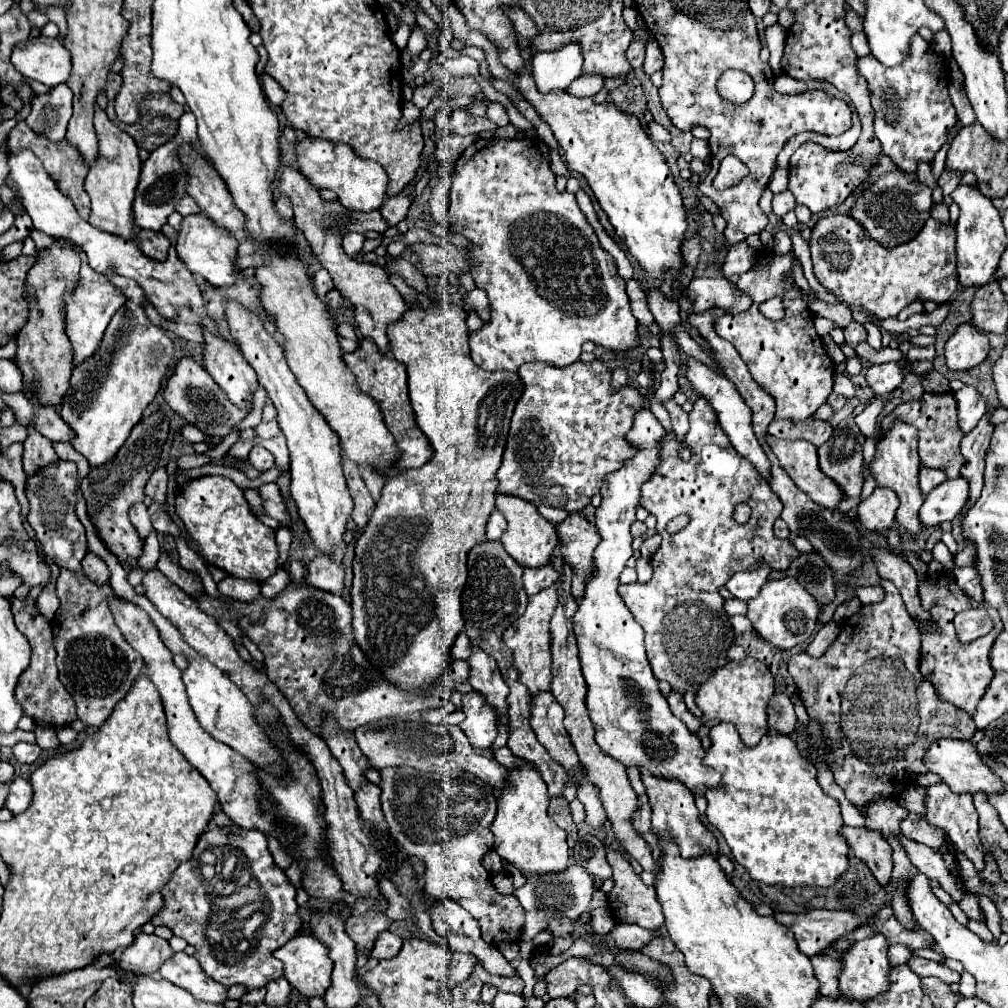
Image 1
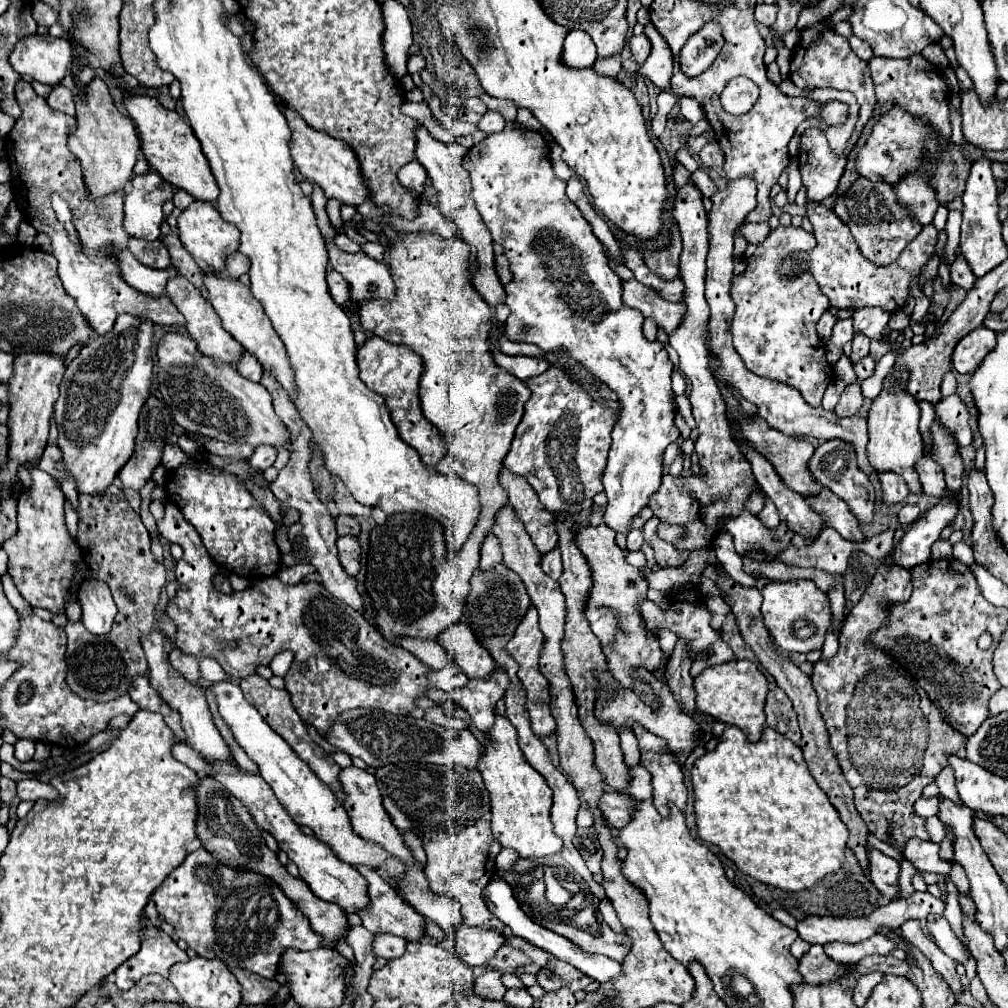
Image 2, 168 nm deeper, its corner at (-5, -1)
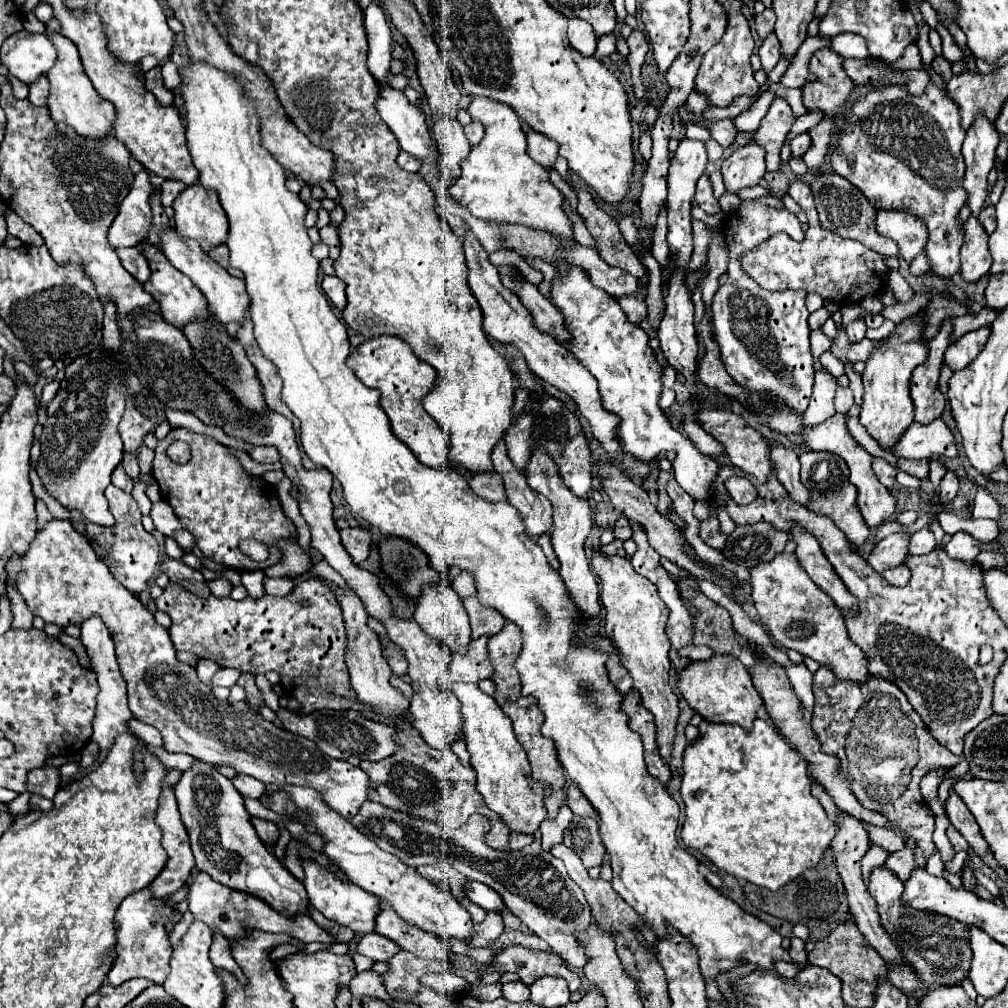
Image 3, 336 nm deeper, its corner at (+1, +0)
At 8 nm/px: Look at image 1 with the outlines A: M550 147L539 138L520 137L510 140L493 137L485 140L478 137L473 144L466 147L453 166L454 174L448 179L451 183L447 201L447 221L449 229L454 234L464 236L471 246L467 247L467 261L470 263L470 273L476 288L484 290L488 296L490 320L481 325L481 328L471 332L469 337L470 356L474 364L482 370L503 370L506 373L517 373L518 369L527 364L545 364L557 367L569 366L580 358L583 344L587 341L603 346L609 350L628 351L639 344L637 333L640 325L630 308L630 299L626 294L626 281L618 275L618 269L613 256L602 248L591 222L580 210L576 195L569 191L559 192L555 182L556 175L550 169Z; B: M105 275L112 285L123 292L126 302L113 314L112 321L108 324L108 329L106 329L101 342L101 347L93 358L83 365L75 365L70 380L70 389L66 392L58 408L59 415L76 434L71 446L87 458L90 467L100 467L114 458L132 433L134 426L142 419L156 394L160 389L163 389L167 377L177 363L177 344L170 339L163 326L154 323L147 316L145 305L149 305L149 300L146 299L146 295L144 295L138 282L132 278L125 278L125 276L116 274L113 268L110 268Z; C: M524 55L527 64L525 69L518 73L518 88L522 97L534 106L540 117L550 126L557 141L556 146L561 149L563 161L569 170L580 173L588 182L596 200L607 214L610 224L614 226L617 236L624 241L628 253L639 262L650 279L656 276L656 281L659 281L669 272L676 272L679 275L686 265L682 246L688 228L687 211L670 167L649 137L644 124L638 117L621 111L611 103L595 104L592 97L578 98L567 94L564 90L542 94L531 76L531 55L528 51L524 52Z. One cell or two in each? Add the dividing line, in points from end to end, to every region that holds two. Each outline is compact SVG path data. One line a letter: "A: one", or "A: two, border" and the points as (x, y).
A: one
B: one
C: one

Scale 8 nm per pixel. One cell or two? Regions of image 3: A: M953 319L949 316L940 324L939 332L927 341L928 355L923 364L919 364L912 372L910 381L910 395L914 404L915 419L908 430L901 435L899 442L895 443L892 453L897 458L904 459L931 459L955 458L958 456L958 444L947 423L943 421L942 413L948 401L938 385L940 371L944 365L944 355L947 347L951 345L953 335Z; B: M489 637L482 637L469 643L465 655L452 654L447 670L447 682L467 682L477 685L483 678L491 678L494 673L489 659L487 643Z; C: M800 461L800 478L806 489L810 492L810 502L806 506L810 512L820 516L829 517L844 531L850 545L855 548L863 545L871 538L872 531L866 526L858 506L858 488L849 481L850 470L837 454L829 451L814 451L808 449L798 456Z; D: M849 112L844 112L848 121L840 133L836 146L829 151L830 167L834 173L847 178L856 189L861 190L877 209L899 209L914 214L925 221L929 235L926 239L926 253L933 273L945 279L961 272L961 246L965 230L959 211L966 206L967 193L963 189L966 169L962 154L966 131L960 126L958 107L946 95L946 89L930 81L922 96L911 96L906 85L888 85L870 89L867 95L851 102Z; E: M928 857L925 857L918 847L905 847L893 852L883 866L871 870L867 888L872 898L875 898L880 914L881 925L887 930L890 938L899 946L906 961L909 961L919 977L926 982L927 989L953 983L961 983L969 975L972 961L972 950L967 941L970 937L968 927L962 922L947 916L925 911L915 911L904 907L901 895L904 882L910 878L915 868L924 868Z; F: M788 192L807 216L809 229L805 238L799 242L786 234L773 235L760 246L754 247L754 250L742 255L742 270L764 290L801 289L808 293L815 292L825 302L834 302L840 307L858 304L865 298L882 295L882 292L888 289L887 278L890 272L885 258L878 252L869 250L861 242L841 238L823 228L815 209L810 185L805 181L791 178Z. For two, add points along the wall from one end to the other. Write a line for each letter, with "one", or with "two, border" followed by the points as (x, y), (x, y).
A: two, border (941, 417), (936, 417), (926, 424), (914, 421)
B: one
C: one
D: one
E: two, border (884, 865), (894, 873), (903, 882)
F: one

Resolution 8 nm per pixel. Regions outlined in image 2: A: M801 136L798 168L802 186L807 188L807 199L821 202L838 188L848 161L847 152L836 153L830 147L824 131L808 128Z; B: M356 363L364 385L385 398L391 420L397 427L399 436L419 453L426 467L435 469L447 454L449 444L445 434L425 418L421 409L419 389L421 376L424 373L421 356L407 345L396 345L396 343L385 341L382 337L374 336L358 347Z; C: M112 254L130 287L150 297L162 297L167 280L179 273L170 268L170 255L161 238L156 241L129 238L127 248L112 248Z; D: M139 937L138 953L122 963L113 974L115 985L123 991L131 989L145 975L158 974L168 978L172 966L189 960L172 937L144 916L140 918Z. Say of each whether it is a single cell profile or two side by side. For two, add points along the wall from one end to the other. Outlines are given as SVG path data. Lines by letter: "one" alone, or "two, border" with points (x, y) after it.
A: one
B: one
C: two, border (127, 247), (140, 263), (152, 268), (169, 268)
D: one

